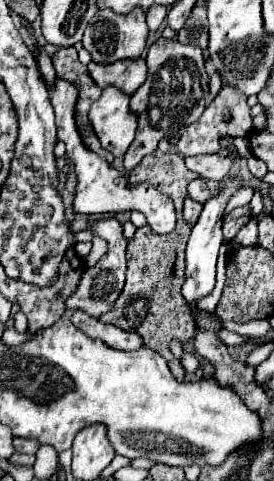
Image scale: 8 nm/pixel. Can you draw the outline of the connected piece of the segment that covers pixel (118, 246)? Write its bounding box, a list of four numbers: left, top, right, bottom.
[66,218,126,318]

